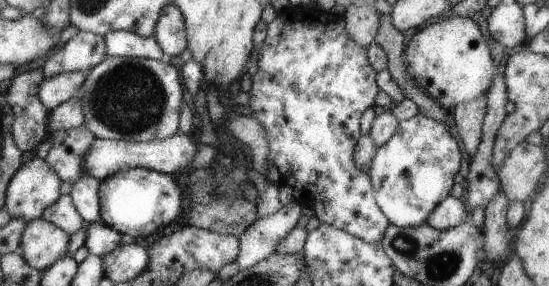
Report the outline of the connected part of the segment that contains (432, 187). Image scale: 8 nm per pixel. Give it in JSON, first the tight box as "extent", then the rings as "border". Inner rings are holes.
{"extent":[368,113,462,227],"border":[[[418,113],[399,122],[396,133],[376,150],[368,174],[388,221],[398,227],[412,227],[423,224],[447,199],[460,163],[462,151],[446,122]]]}

